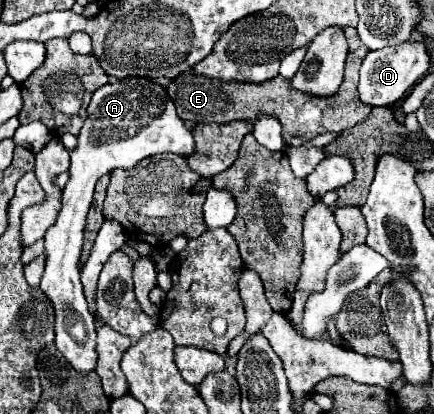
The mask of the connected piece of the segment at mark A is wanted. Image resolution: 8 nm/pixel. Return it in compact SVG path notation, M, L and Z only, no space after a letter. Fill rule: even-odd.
M150 77L120 79L96 89L88 105L88 117L82 125L82 131L78 133L78 145L70 151L70 179L62 189L62 207L58 219L44 235L46 269L40 281L40 289L54 303L54 345L80 373L88 373L96 365L94 317L88 309L80 283L80 251L94 185L102 175L114 169L130 169L140 159L158 153L194 153L192 133L176 115L176 107L170 103L166 89L154 83Z

